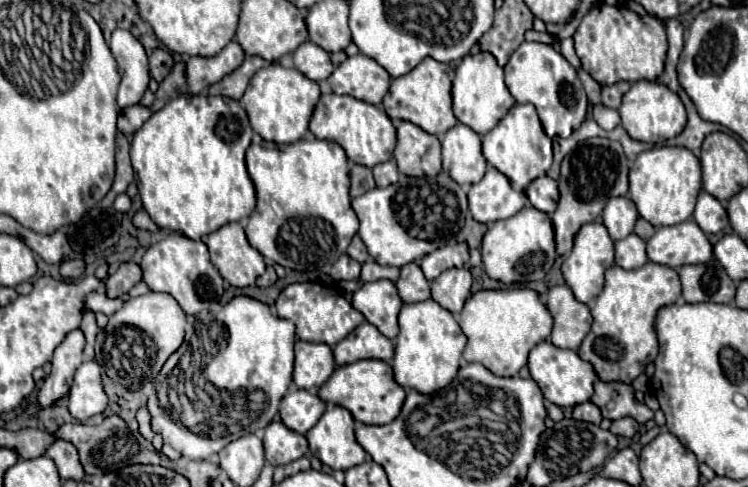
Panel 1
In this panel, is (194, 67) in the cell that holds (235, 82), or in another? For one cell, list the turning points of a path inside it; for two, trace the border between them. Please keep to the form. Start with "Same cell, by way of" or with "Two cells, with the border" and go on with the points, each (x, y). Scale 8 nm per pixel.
Two cells, with the border (207, 94), (211, 84), (216, 84), (219, 80), (233, 72), (233, 70), (236, 70), (246, 60), (246, 57)

